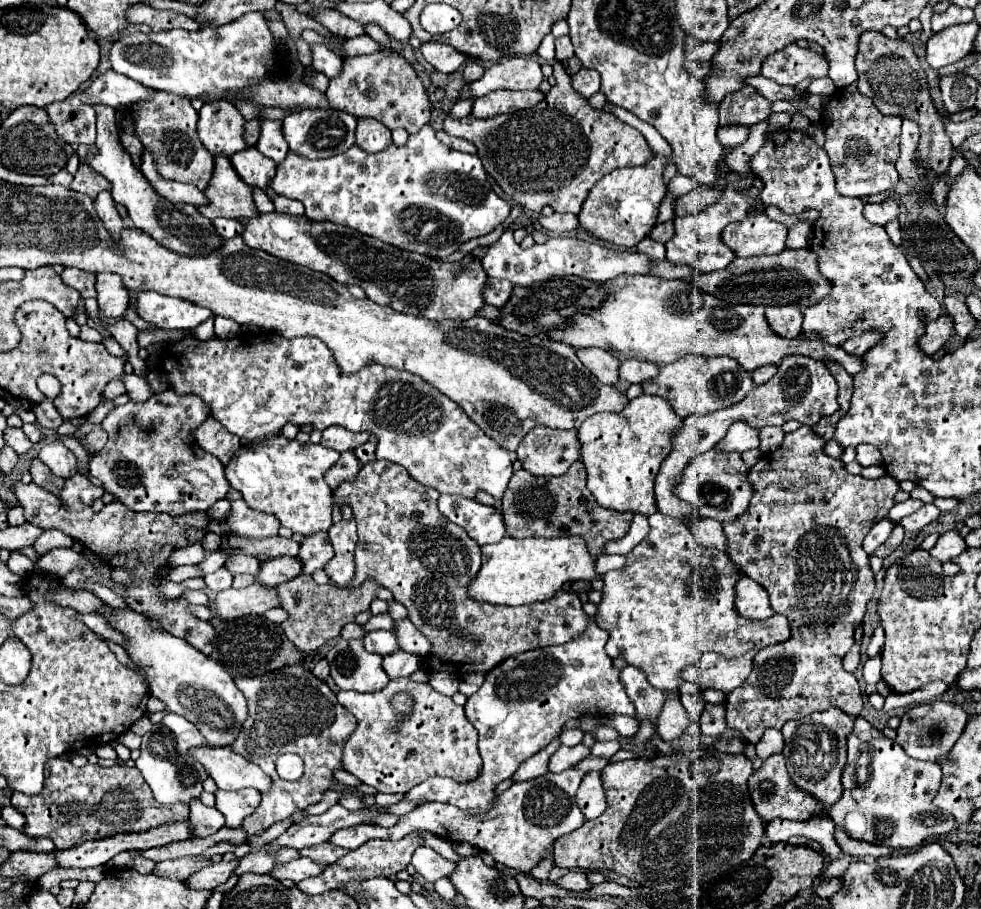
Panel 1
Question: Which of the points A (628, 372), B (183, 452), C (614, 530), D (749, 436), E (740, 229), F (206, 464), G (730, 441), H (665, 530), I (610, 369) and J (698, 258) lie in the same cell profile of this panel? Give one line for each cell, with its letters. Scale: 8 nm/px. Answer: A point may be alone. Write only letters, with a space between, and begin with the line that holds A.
A
B F
C
D G
E
H
I
J

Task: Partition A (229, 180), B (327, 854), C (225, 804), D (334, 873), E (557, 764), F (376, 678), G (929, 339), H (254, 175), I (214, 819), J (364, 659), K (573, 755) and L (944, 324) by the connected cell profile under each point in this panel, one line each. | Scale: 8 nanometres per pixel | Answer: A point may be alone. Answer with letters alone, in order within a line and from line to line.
A
B
C
D
E K
F J
G L
H
I

